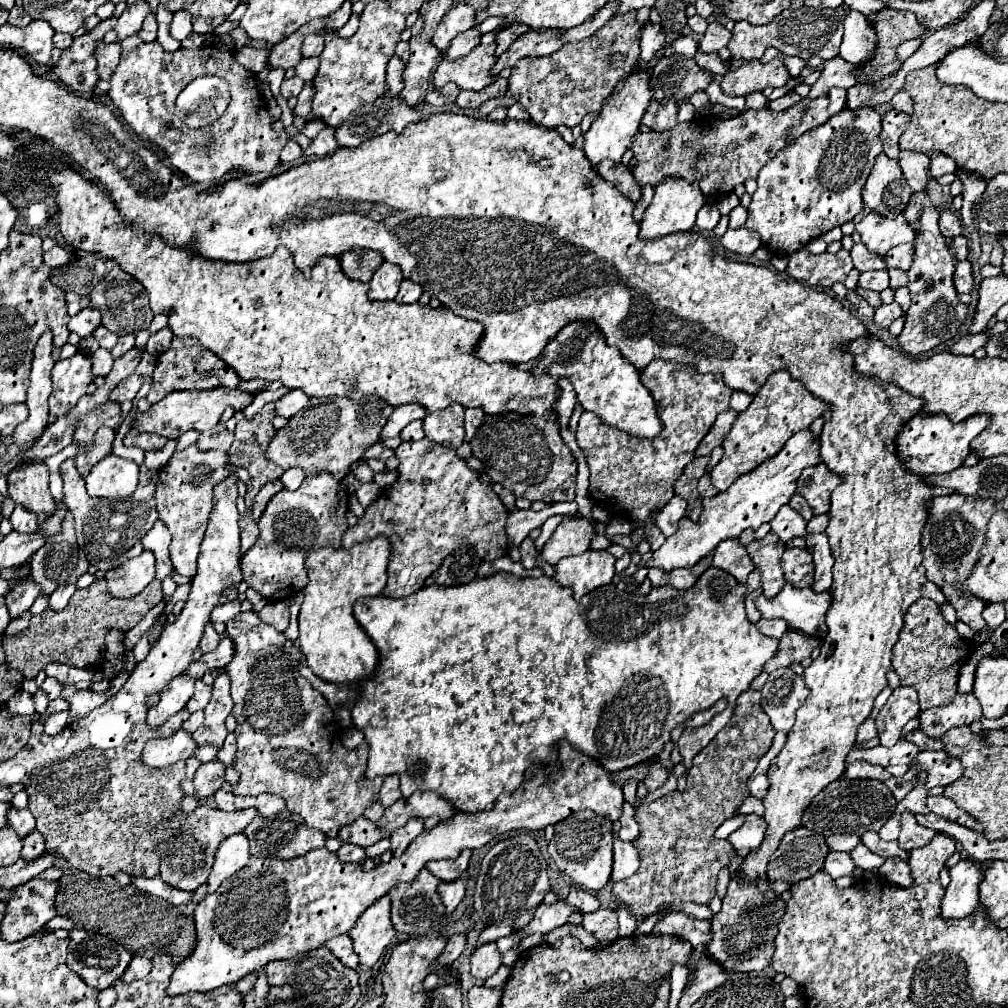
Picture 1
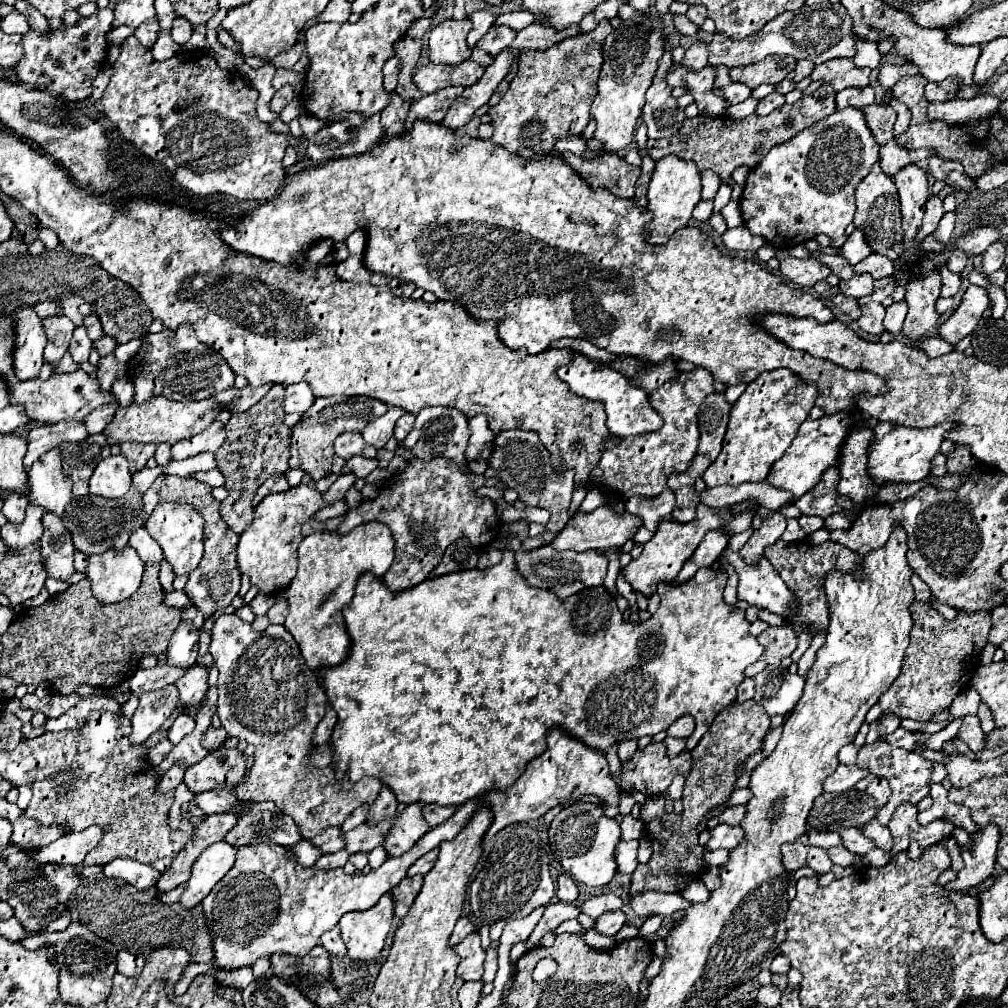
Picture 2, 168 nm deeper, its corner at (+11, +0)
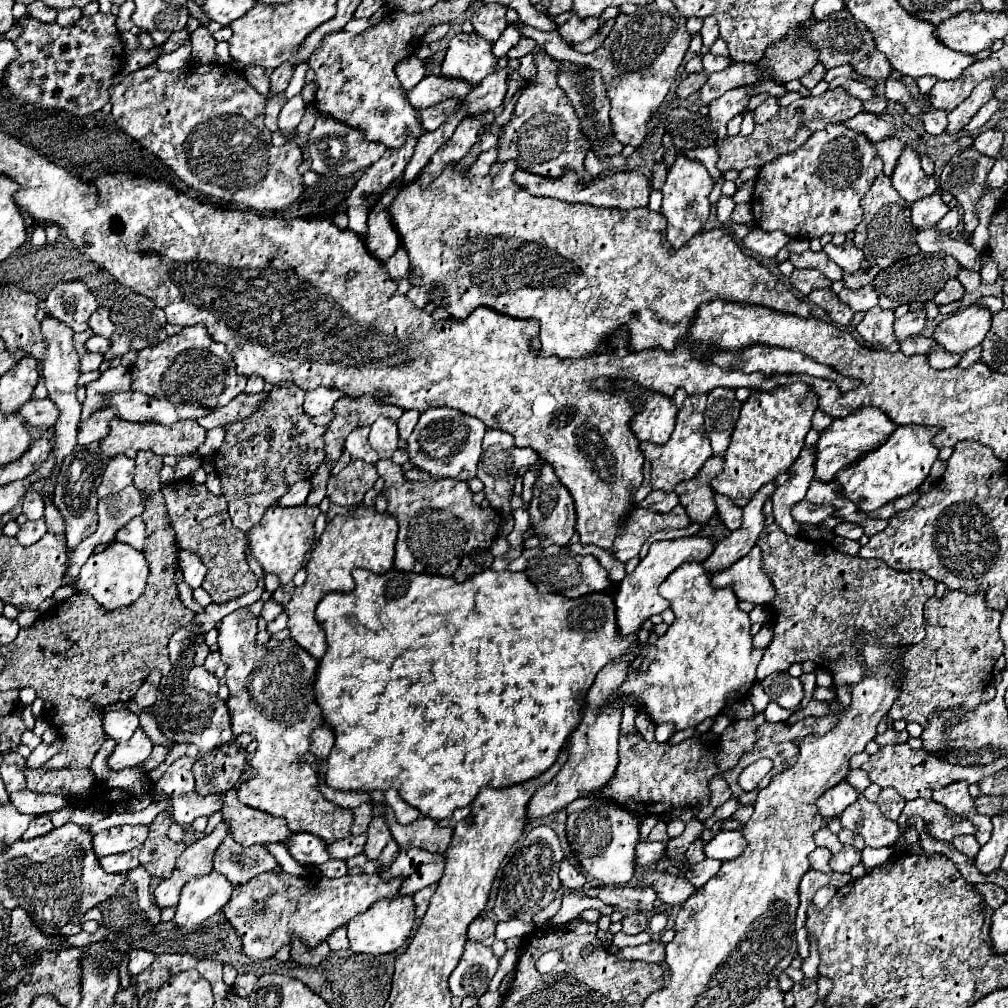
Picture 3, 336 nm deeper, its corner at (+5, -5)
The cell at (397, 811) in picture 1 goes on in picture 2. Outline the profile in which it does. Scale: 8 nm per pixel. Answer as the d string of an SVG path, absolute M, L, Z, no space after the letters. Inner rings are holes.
M385 819L385 821L377 823L375 827L369 827L367 823L363 823L363 825L347 831L347 833L343 833L345 849L349 853L357 853L357 851L369 853L369 851L373 851L375 847L383 845L391 823L393 823L393 819Z

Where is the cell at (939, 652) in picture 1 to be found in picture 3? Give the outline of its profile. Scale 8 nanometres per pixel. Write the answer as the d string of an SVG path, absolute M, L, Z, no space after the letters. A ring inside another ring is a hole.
M947 590L945 598L937 600L933 596L927 600L923 616L927 636L919 644L907 646L905 650L903 666L907 668L907 674L899 688L899 698L893 702L887 714L887 720L897 722L903 718L905 722L917 722L921 728L927 728L927 720L931 718L931 712L935 712L935 708L975 708L981 702L981 692L991 682L993 666L1003 654L1003 642L999 638L1001 612L987 608L983 594Z

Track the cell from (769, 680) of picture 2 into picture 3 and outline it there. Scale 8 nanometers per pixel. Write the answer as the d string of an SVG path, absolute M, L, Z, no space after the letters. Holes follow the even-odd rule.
M775 672L761 682L765 694L785 710L797 710L805 692L799 678L793 678L789 672Z

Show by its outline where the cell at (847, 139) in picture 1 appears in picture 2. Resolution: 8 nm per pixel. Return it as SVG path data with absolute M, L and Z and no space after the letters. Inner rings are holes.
M853 107L835 111L833 115L797 133L791 141L773 147L765 159L749 171L741 195L741 217L753 235L765 237L773 247L785 245L785 249L791 249L817 237L819 233L831 239L841 237L855 215L855 189L877 161L879 145L865 123L865 115Z

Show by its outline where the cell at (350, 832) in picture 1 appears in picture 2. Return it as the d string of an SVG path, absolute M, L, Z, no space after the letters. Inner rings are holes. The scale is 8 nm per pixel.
M329 827L325 831L321 831L319 835L313 837L313 845L321 851L321 855L327 855L327 853L337 853L341 849L345 849L345 843L341 843L341 827Z

